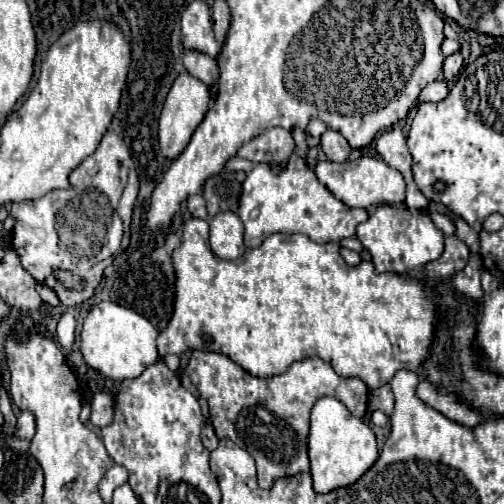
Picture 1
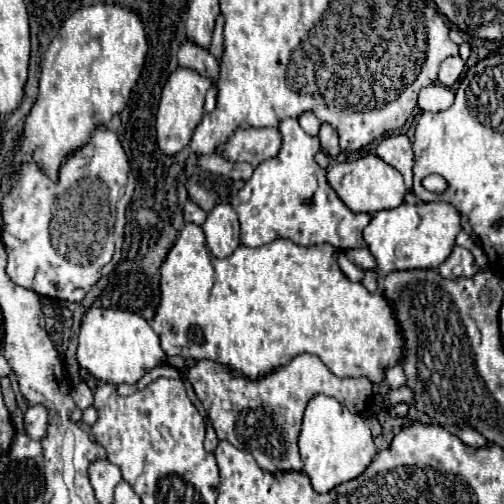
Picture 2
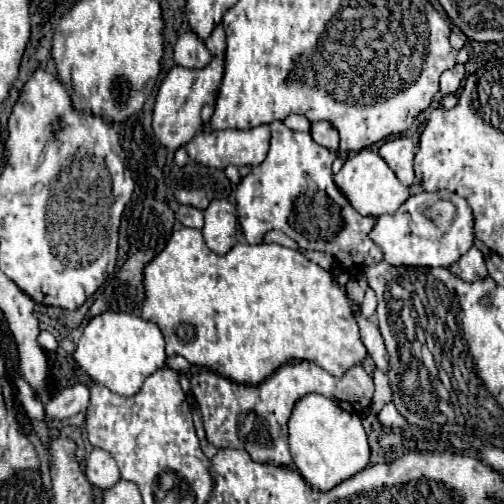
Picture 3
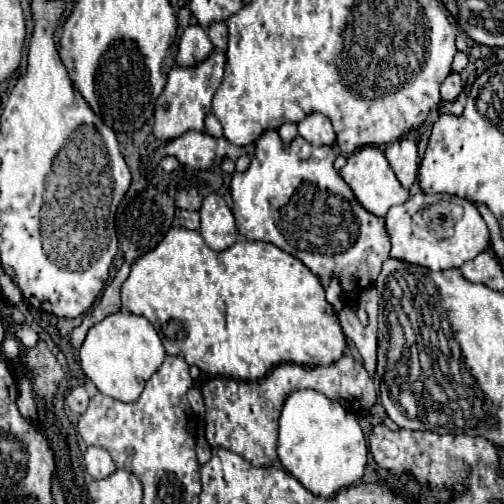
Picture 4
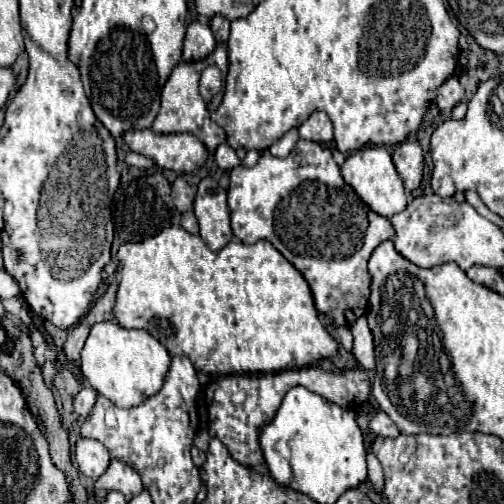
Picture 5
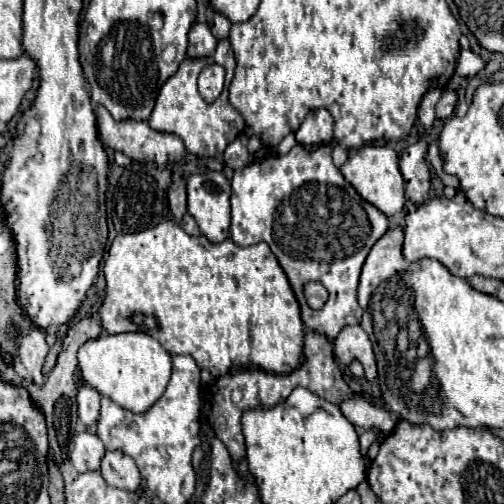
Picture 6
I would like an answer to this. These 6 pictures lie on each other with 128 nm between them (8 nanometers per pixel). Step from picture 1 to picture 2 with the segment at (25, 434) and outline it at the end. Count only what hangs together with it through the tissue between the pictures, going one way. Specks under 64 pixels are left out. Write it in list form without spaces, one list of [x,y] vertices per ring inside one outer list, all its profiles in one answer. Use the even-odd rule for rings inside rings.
[[[40,404],[30,406],[24,416],[28,436],[34,440],[40,440],[48,430],[48,418],[50,418],[50,410],[46,406],[40,406]]]

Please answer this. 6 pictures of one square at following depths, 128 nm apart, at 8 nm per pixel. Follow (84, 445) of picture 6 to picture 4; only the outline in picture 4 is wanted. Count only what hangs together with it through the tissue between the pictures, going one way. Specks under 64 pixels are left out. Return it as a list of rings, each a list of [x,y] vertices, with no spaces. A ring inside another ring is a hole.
[[[88,446],[86,454],[84,454],[84,464],[86,464],[86,472],[92,478],[104,478],[110,476],[116,466],[112,462],[112,458],[108,456],[108,452],[100,446]]]

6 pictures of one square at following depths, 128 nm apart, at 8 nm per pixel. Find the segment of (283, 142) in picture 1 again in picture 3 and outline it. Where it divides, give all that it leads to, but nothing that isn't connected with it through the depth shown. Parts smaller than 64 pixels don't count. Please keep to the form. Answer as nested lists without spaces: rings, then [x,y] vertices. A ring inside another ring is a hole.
[[[258,126],[248,132],[240,130],[212,130],[212,132],[198,132],[184,148],[186,154],[192,162],[198,162],[208,168],[220,168],[224,170],[226,166],[256,166],[260,164],[270,146],[270,128],[268,126]]]

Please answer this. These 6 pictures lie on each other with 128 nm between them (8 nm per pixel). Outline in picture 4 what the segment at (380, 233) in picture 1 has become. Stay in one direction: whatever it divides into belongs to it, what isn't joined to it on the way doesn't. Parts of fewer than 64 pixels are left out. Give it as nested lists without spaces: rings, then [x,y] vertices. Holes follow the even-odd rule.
[[[420,192],[408,202],[388,210],[386,228],[392,242],[392,258],[424,266],[432,272],[460,268],[464,262],[476,258],[492,246],[490,230],[478,210],[458,196],[428,196]]]

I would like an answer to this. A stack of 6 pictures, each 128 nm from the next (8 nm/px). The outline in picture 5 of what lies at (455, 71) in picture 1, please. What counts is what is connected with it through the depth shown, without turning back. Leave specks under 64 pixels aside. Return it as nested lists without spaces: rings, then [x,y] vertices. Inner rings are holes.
[[[458,76],[448,78],[440,88],[438,88],[438,96],[436,96],[436,106],[440,112],[448,114],[464,96],[464,88],[458,82]]]

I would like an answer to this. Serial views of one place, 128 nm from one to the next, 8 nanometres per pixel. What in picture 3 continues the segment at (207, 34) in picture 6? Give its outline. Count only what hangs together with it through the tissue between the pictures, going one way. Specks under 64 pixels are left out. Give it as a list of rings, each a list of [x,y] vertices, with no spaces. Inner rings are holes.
[[[192,30],[184,32],[174,46],[174,62],[184,68],[204,68],[212,54],[208,52],[204,40],[200,40]]]

